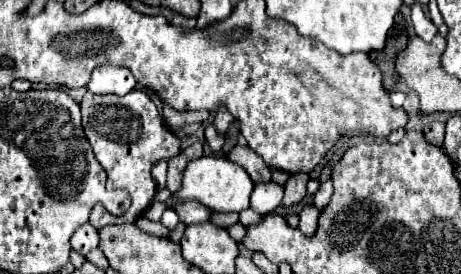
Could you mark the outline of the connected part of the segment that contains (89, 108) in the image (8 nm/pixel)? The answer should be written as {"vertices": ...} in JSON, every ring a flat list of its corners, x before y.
{"vertices":[[132,89,124,97,118,97,118,95,92,95,88,91,84,95,80,107,82,107,84,133,86,133,92,149,94,149,96,159,100,161,104,171,108,173,106,189,124,189,132,197,130,209,120,217,108,213,104,209,104,205,98,203,92,209,90,223,96,229,106,227,106,225,114,225,114,223,116,225,134,223,148,209,148,205,150,205,150,201,154,197,154,191,156,191,156,183,154,183,154,179,150,175,152,165,162,157,172,159,174,155,178,155,180,153,180,139,164,123,162,115,158,113,152,99,140,89]]}

